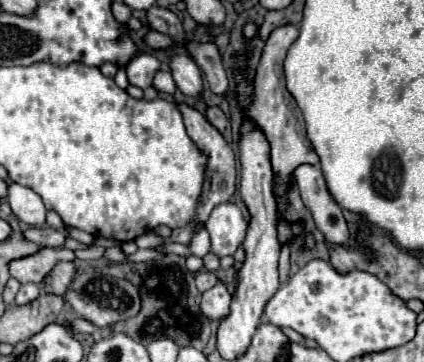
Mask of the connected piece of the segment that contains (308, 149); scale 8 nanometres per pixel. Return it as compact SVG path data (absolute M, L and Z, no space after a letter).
M283 25L275 29L263 49L261 61L257 65L257 75L253 79L253 97L249 107L245 109L245 117L255 123L255 127L267 137L271 145L271 165L275 173L275 183L273 191L277 197L285 197L291 191L291 185L295 181L295 165L319 165L319 157L307 139L305 133L305 123L301 109L297 101L291 97L291 93L285 87L285 75L283 75L283 61L287 57L287 49L295 43L299 31L293 25Z

